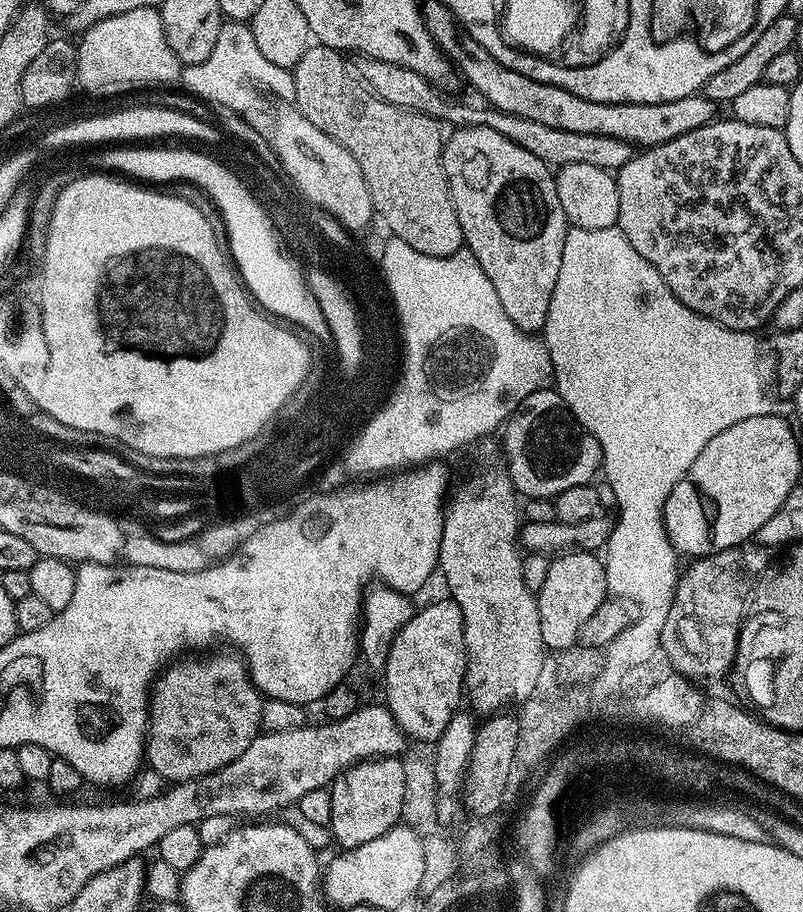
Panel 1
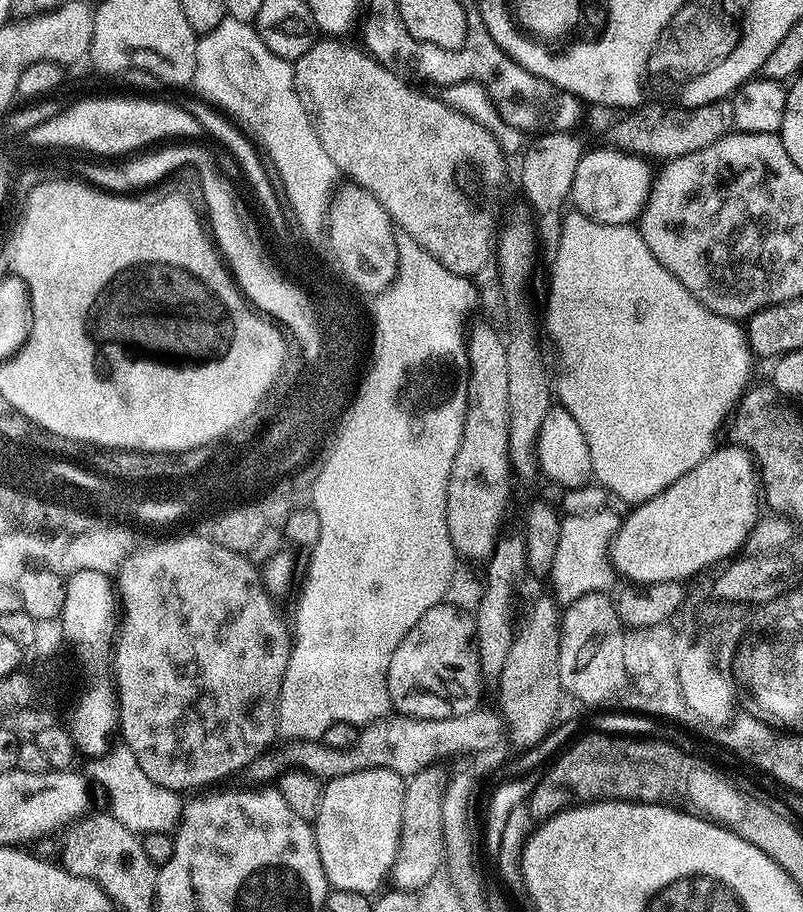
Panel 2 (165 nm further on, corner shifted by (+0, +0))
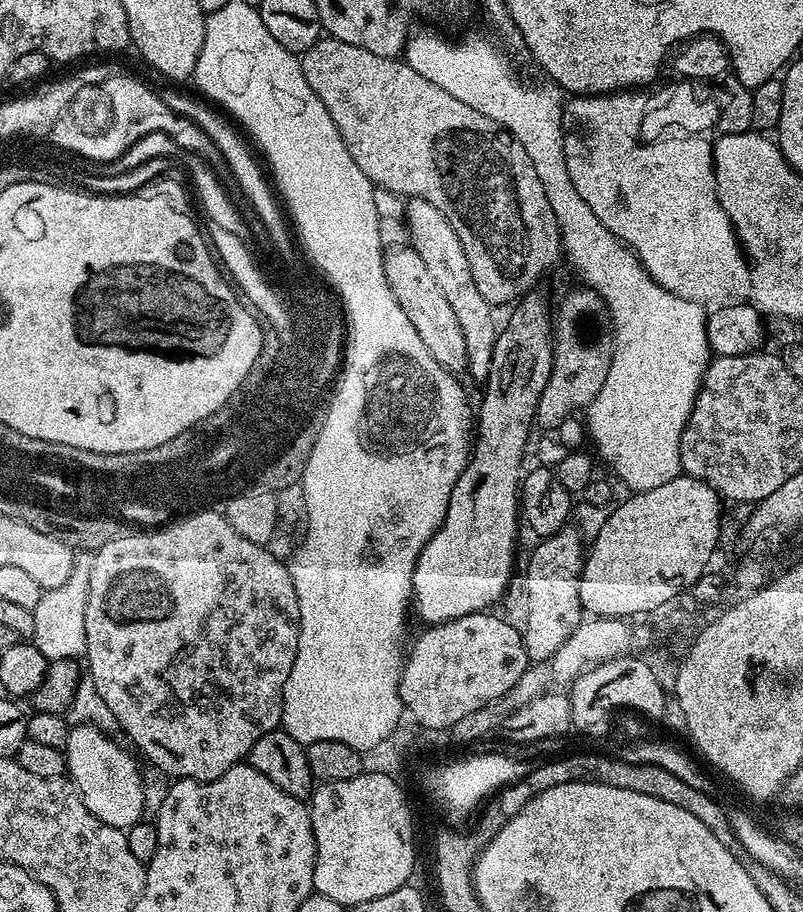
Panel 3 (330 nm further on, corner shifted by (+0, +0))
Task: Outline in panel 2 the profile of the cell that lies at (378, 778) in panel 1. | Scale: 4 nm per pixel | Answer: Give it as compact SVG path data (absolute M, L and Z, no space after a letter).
M367 768L335 776L324 784L322 806L314 827L318 858L322 858L322 870L326 870L326 878L333 889L373 894L385 887L384 880L386 884L400 853L405 783L405 777L394 770Z

